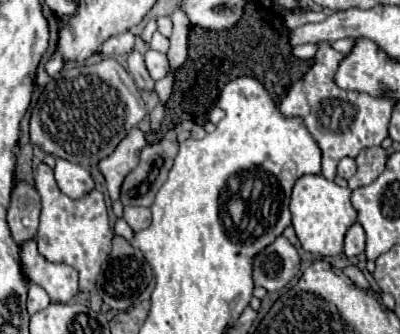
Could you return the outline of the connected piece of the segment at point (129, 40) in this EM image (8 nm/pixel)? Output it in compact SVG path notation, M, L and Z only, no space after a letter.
M123 32L123 34L117 34L117 36L111 36L109 40L103 42L101 46L101 52L105 56L117 56L117 54L127 54L133 50L133 44L135 44L135 36L131 32Z

